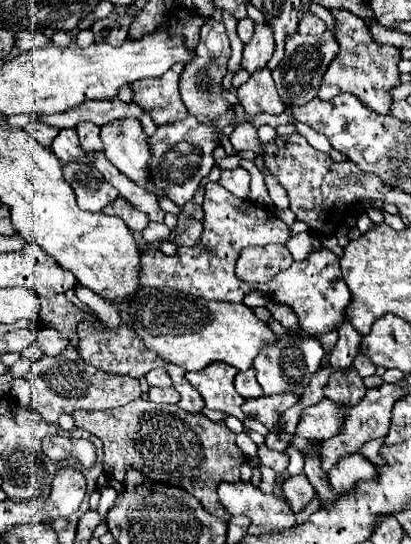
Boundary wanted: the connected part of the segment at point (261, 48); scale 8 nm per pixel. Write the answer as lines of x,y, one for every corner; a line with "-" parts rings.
256,24
256,32
252,40
244,46
244,58
242,58
242,68
250,74
266,68
268,60
272,58
274,52
274,36
270,26

